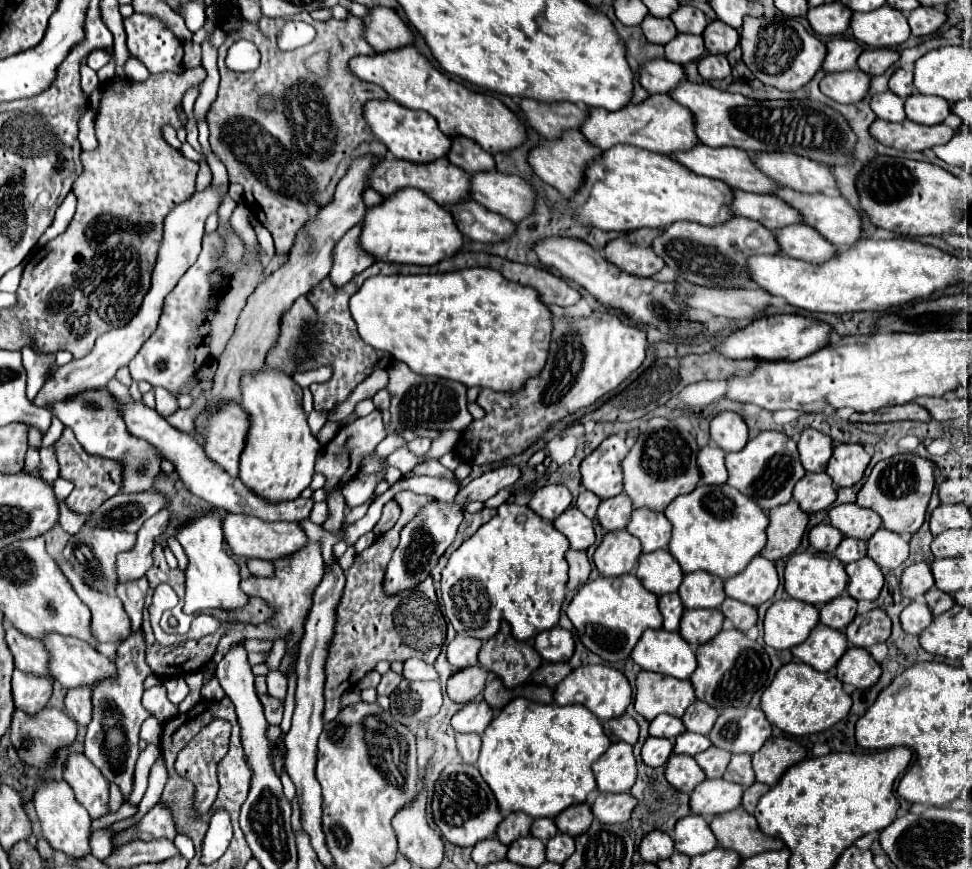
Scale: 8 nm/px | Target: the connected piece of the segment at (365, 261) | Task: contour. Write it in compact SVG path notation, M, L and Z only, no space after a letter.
M361 224L353 226L335 246L333 268L329 272L329 278L335 286L347 284L353 276L357 276L375 262L375 256L359 246L359 236L361 236Z

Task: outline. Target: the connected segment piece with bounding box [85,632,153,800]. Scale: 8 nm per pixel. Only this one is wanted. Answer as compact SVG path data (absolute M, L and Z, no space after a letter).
M133 632L131 638L119 644L115 664L117 670L121 670L121 682L117 682L117 686L97 686L97 690L93 690L93 720L87 726L85 756L101 770L107 782L121 790L123 800L127 800L133 790L133 772L139 756L139 728L143 720L151 716L141 704L143 682L153 674L145 662L143 632Z

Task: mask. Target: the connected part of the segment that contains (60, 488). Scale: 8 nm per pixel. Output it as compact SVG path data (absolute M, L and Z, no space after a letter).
M57 478L57 480L53 482L53 490L55 490L57 502L61 502L61 500L65 500L65 498L71 494L73 484L71 484L69 480L65 480L65 478Z

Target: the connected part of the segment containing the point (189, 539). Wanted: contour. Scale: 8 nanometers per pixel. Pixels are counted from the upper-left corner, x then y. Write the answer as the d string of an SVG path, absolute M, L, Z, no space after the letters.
M213 512L203 514L199 520L187 524L179 530L177 540L189 556L185 576L185 603L183 611L187 614L196 612L196 608L223 608L239 610L249 602L249 596L239 588L241 576L237 562L229 560L223 550L223 530L219 530L219 516Z

